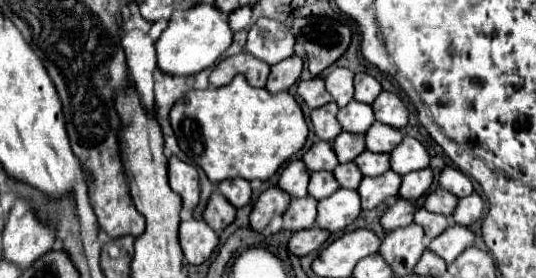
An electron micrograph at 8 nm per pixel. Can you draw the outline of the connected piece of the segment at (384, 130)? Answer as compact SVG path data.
M375 121L365 133L365 143L369 151L389 153L393 151L393 147L397 147L397 141L401 141L403 137L403 131L397 131L395 127L385 127L385 123Z

